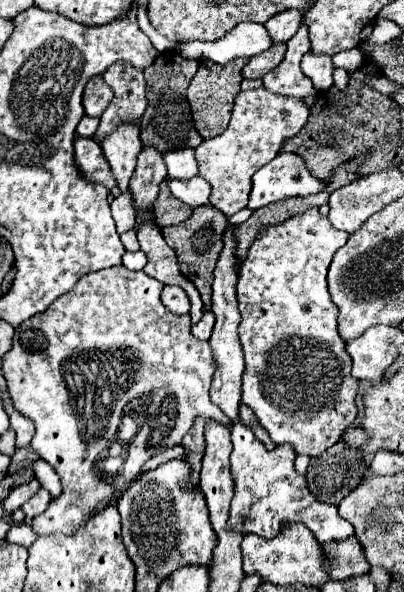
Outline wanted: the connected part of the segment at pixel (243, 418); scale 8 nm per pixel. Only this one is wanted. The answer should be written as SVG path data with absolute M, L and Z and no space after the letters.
M242 404L242 406L240 406L238 420L240 420L244 426L248 426L248 428L254 432L254 436L258 436L258 440L260 440L262 444L266 444L268 448L276 446L276 444L270 440L270 436L268 436L268 432L266 432L266 428L262 428L262 424L258 424L258 418L254 416L254 412L252 412L246 404Z

